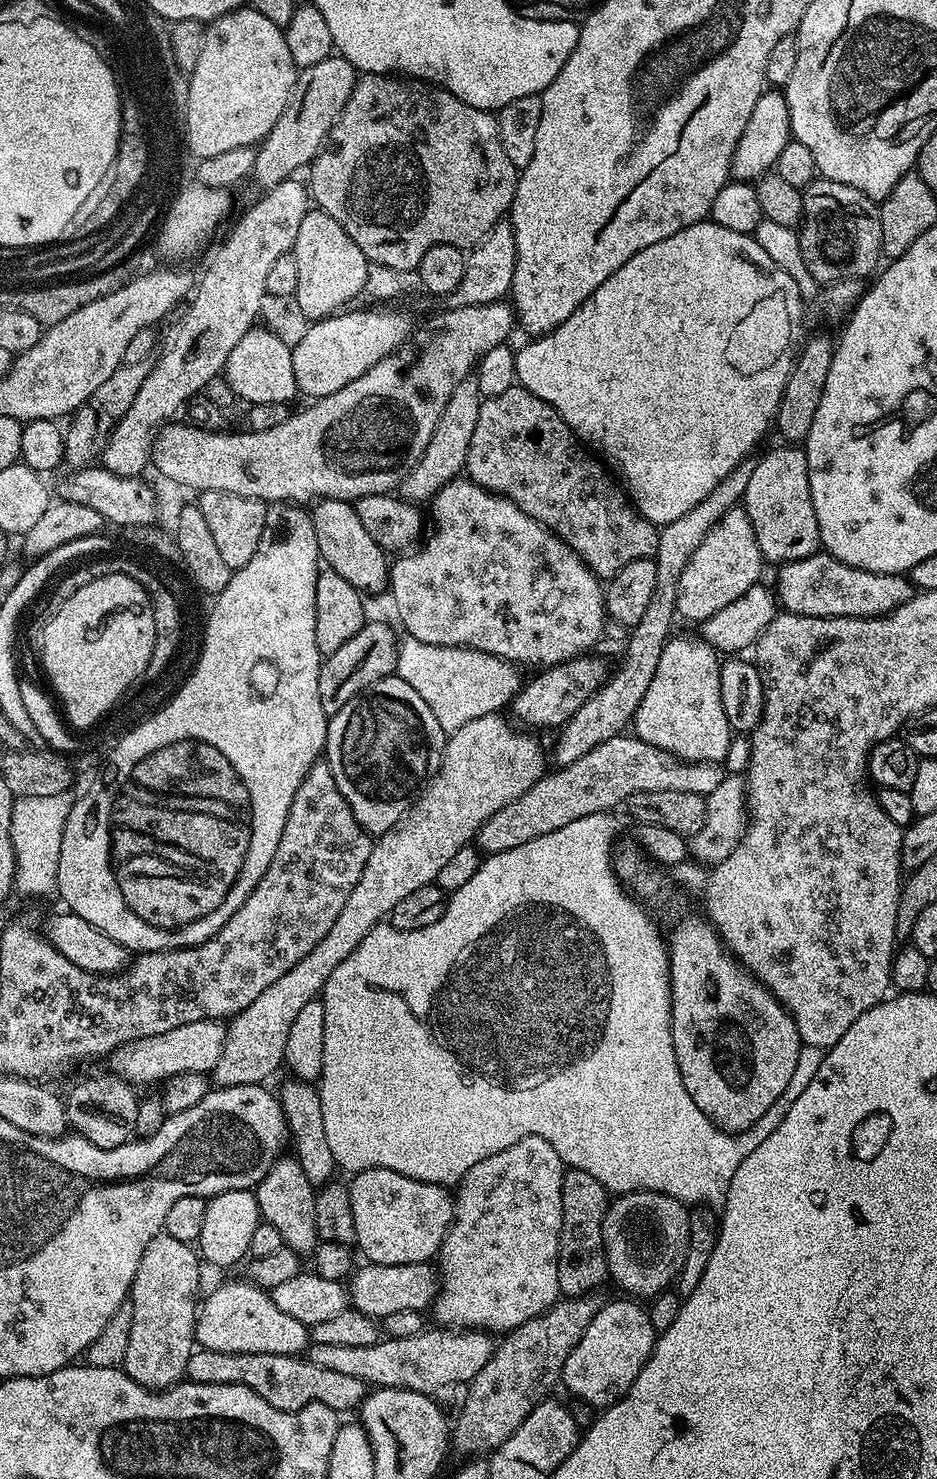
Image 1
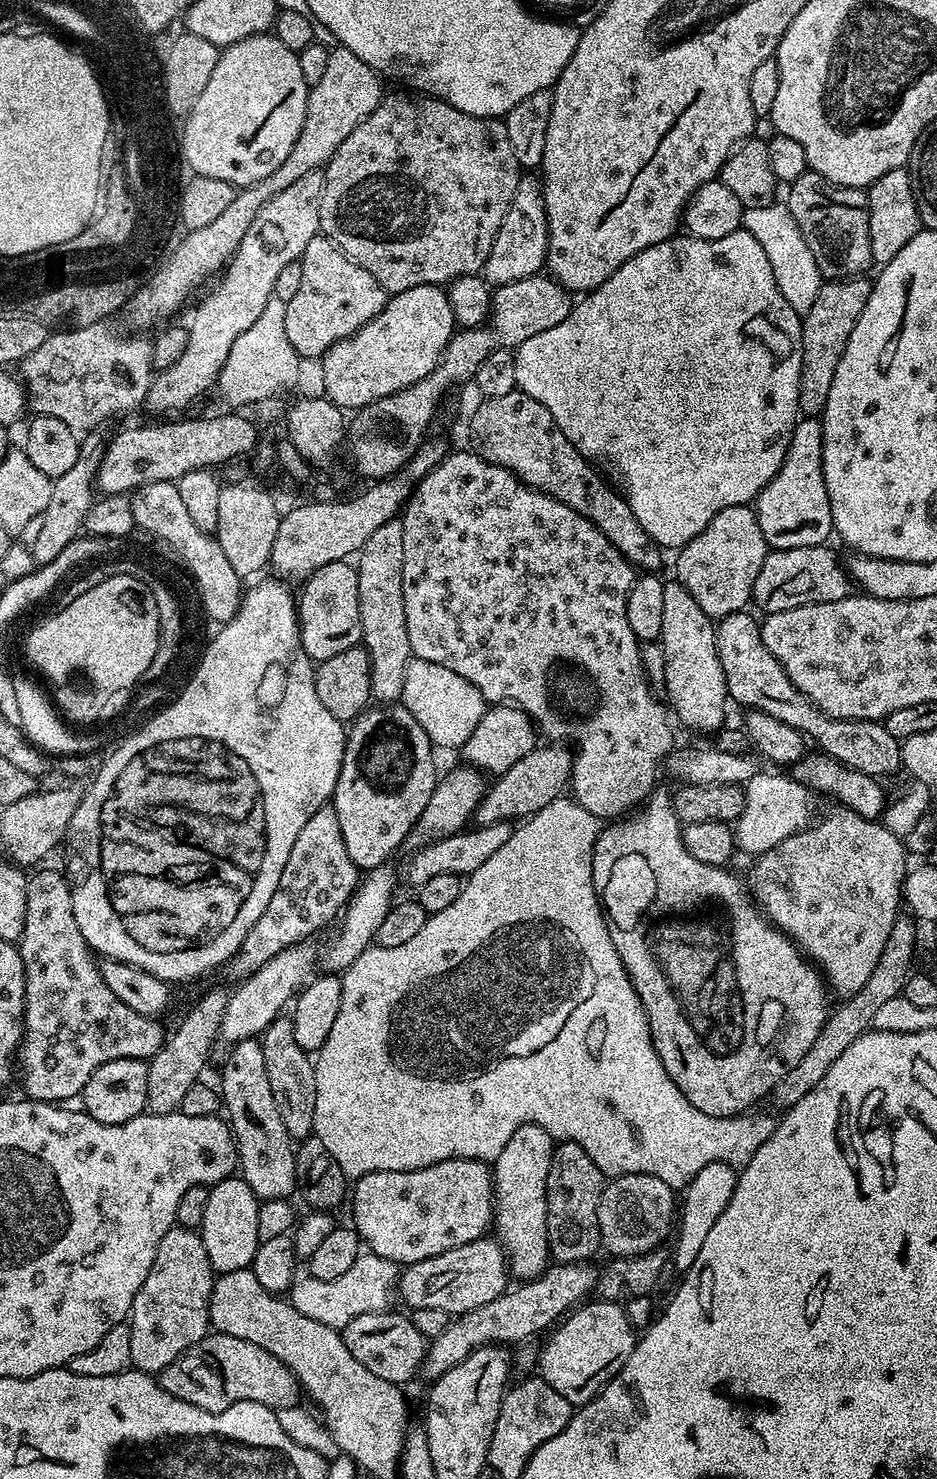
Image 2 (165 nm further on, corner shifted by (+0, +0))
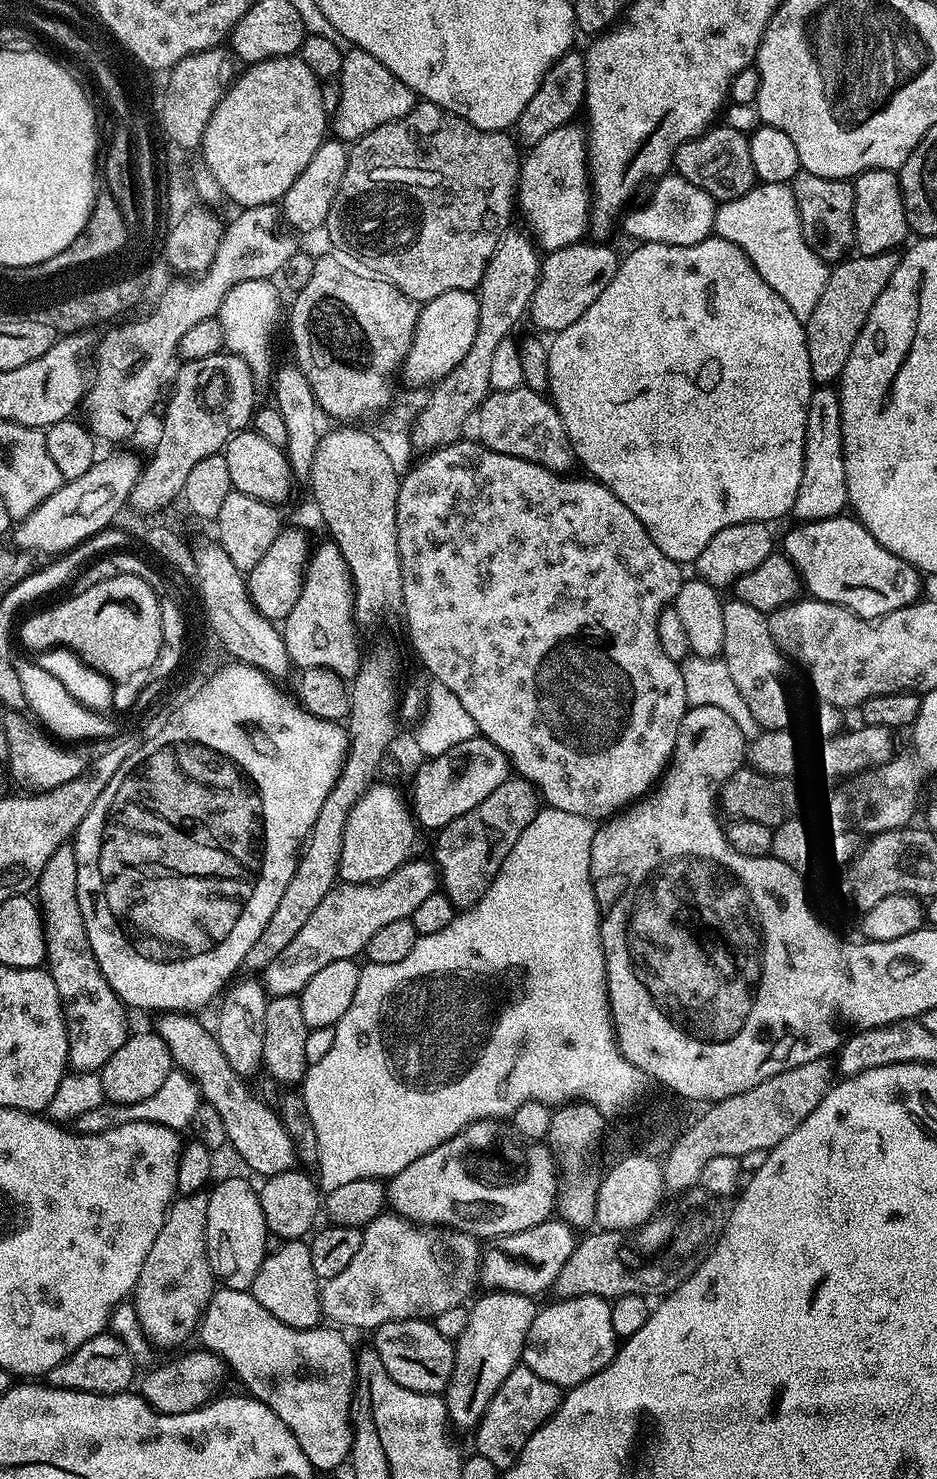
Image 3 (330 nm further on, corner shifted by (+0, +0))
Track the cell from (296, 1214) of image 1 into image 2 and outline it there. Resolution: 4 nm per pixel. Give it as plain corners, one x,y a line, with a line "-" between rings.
259,1039
239,1040
227,1049
224,1073
220,1076
219,1091
222,1104
228,1113
234,1148
238,1153
239,1175
254,1190
257,1200
288,1200
297,1191
296,1148
278,1114
278,1105
270,1090
270,1078
266,1070
266,1058
262,1058

